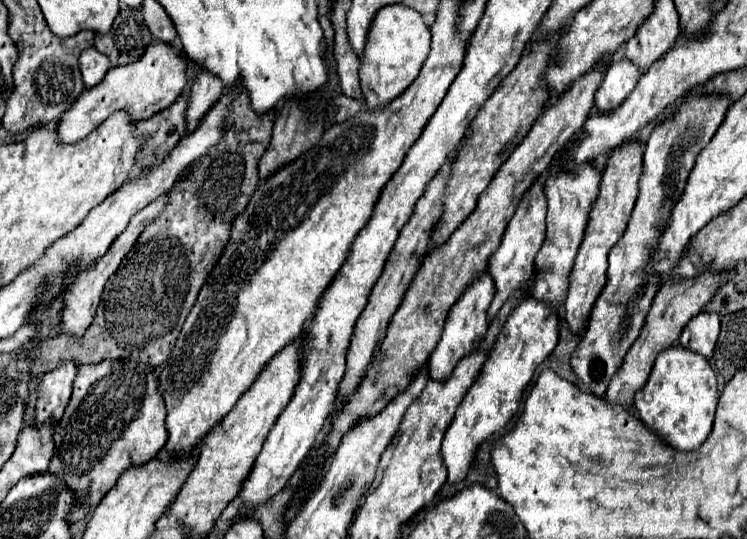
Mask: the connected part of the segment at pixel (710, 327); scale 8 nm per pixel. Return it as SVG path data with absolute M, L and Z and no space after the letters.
M700 312L684 326L684 332L680 334L680 346L704 358L712 358L718 334L720 334L720 316Z

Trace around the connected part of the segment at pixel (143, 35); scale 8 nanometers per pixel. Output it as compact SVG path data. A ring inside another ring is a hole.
M122 4L110 32L96 34L96 48L110 58L112 66L138 60L150 42L152 34L144 22L142 10L126 4Z

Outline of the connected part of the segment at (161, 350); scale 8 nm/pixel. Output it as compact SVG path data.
M240 90L230 110L224 140L186 168L176 180L168 192L164 210L144 228L136 246L122 260L118 272L110 276L96 318L86 334L76 338L64 332L40 344L36 352L28 356L32 372L44 374L64 362L82 366L102 360L136 360L156 368L168 358L176 336L196 302L200 286L228 242L228 222L246 208L256 190L260 180L258 162L270 144L274 120L276 110L264 114L254 112L250 94Z

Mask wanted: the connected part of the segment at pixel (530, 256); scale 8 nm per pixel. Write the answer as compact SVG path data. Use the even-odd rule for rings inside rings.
M534 184L522 198L516 214L512 216L512 220L506 226L506 232L502 236L500 248L490 256L488 260L488 274L494 280L496 286L496 294L494 300L488 308L488 318L494 320L498 310L506 304L506 300L516 294L518 290L526 288L528 282L532 282L534 276L534 258L544 242L546 236L546 194L542 184Z

